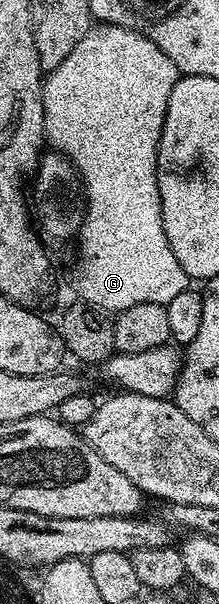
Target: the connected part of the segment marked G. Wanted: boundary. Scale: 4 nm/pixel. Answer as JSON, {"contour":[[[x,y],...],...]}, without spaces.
{"contour":[[[114,22],[92,26],[91,30],[81,37],[77,49],[57,65],[55,71],[46,76],[43,84],[43,130],[48,144],[51,143],[56,152],[64,159],[71,160],[75,165],[79,178],[83,181],[85,192],[85,210],[83,224],[79,227],[77,244],[79,243],[79,260],[75,263],[75,287],[79,290],[78,298],[82,302],[98,307],[104,313],[118,313],[129,309],[133,305],[146,303],[161,303],[166,305],[177,297],[177,293],[188,290],[189,280],[185,269],[181,269],[181,261],[173,257],[173,249],[169,245],[169,237],[165,237],[165,225],[161,217],[161,197],[159,196],[159,182],[157,173],[159,169],[159,138],[163,132],[165,113],[169,105],[169,93],[173,93],[173,85],[181,78],[180,71],[175,68],[173,61],[165,55],[163,50],[152,41],[150,34],[141,35],[137,31],[130,31],[127,27],[115,27]]]}

